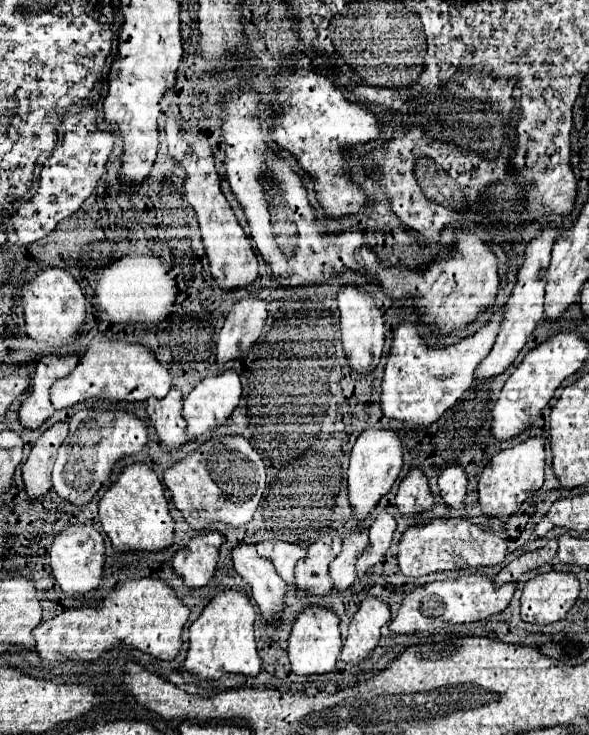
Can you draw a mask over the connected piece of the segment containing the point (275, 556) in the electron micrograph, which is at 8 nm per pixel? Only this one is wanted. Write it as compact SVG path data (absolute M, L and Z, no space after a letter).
M263 541L257 545L257 553L261 557L269 557L283 577L285 583L293 583L293 573L297 561L307 553L305 543L287 543L287 541Z

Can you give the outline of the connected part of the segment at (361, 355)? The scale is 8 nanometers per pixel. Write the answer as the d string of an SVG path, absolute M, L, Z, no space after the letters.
M341 285L337 293L339 303L339 319L341 319L341 341L343 349L349 357L351 369L359 373L369 373L373 365L379 365L383 343L385 343L385 321L383 311L375 305L375 297L371 291L365 291L359 285Z

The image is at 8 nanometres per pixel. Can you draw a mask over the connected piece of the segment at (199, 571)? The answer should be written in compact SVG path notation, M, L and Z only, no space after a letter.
M205 531L197 533L197 537L191 537L185 547L175 551L171 565L185 579L187 587L197 589L209 583L217 565L221 543L223 537L217 531Z

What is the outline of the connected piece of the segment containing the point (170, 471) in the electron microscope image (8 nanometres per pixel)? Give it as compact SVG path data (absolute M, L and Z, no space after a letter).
M223 435L201 443L197 451L167 467L163 479L173 505L183 513L193 529L201 531L215 521L239 527L249 523L259 507L265 491L265 465L261 455L251 447L249 439L243 435Z

